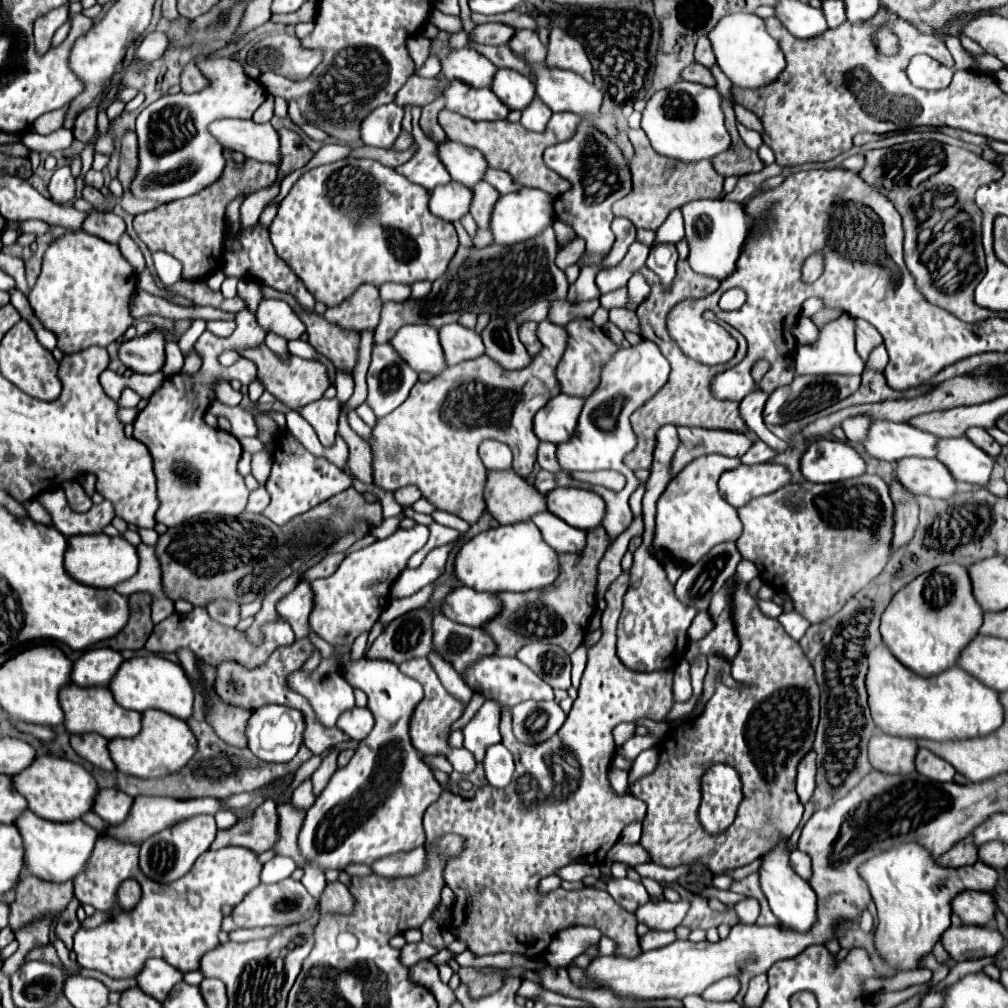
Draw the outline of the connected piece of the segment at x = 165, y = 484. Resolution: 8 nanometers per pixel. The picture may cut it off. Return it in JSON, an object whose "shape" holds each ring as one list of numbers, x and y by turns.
{"shape":[[241,310,237,314,237,328,231,338,217,338,205,330,195,344,202,357,199,372,173,374,165,378,159,390,149,398,149,404,137,414,133,436,149,448,157,476,157,522,165,526,179,526,183,520,199,514,238,516,243,512,249,490,237,472,241,444,233,434,207,426,203,414,215,400,215,382,239,380,241,384,251,384,257,378,257,366,251,360,242,357,237,364,227,368,219,364,219,354,239,346,261,346,263,342,263,330,259,328,255,314,249,310]]}

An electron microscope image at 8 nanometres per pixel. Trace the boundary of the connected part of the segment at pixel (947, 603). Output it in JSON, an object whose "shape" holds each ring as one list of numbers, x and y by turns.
{"shape":[[943,564,903,586,881,616,881,636,891,654,919,676,933,676,955,666,961,650,977,636,983,610,971,594,965,566]]}

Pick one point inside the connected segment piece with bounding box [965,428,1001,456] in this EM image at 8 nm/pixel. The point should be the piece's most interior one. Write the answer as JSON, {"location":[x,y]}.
{"location":[978,436]}

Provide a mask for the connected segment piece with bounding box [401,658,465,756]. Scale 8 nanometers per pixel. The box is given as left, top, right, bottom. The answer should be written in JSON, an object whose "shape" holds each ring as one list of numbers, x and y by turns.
{"shape":[[413,658,401,664,401,670,415,678,423,690,425,690,425,698,419,702,417,710,413,712,411,718,411,740,413,746,421,752,421,754,441,754,441,756,451,756,451,746,449,746,449,728,453,726,453,722,463,714,463,704,459,704,459,700,455,700,439,682,435,670,431,668,427,658]]}

